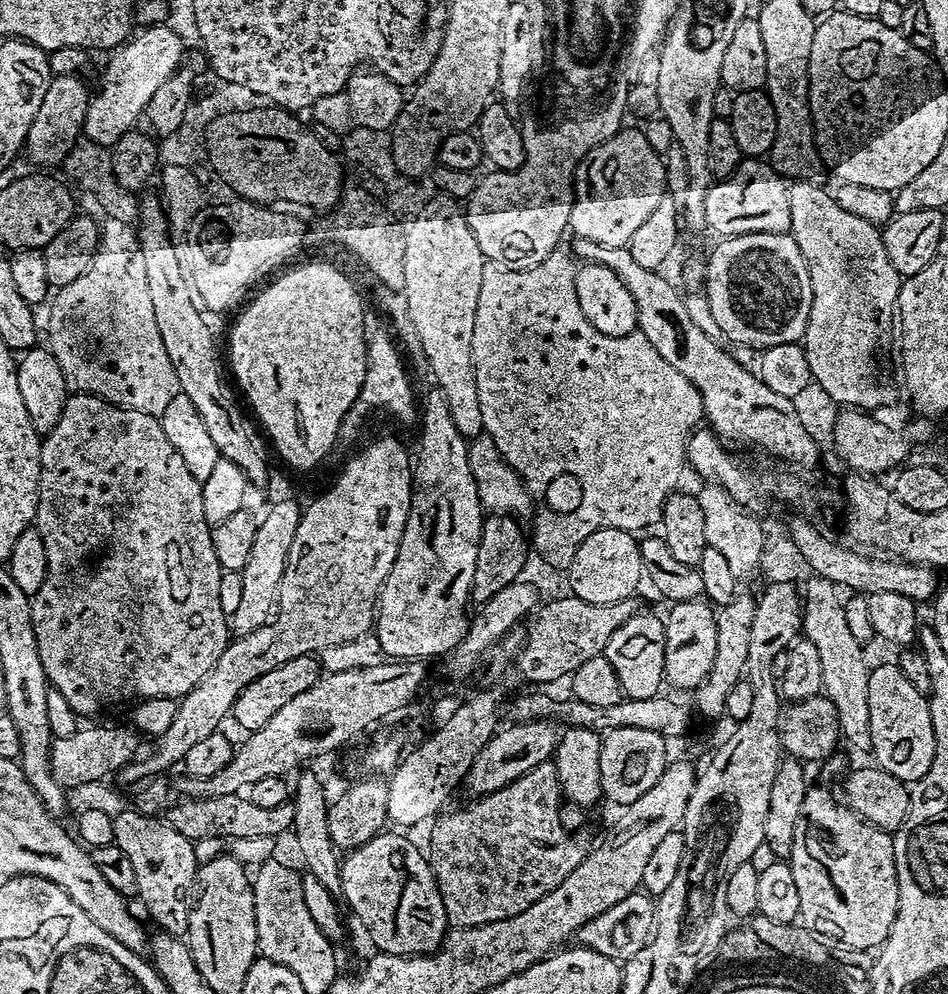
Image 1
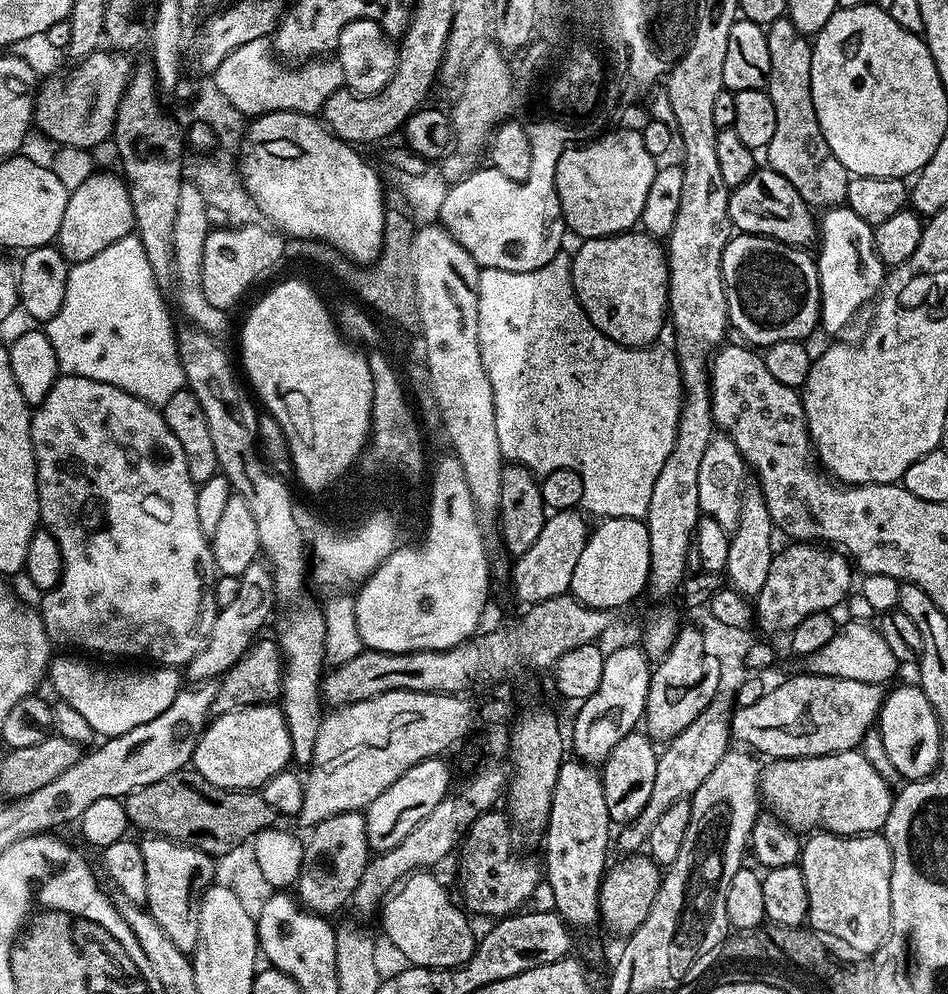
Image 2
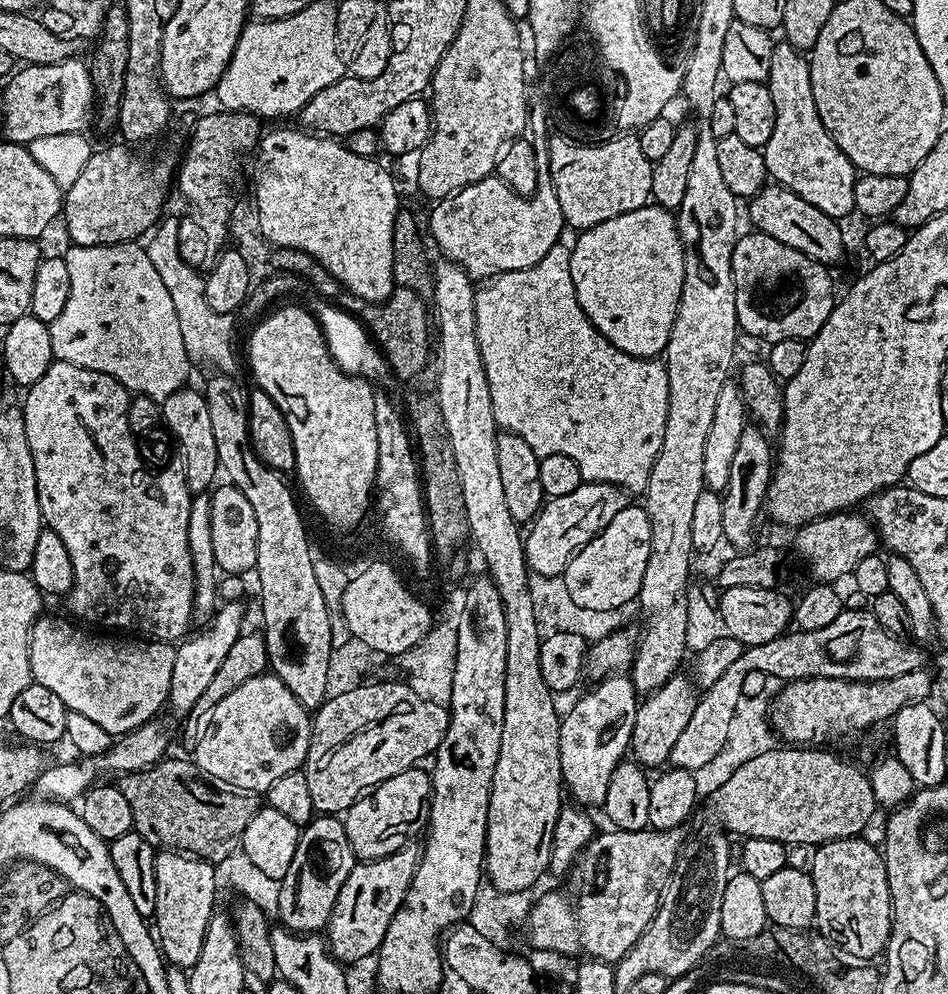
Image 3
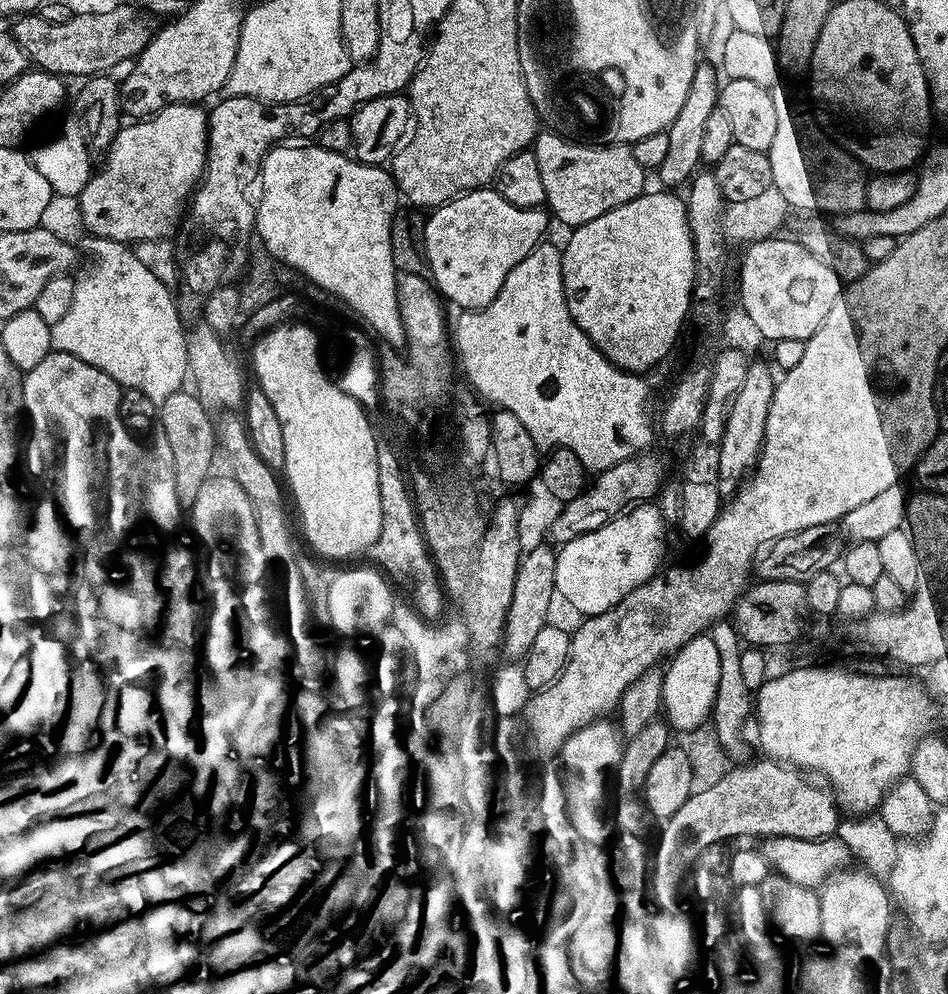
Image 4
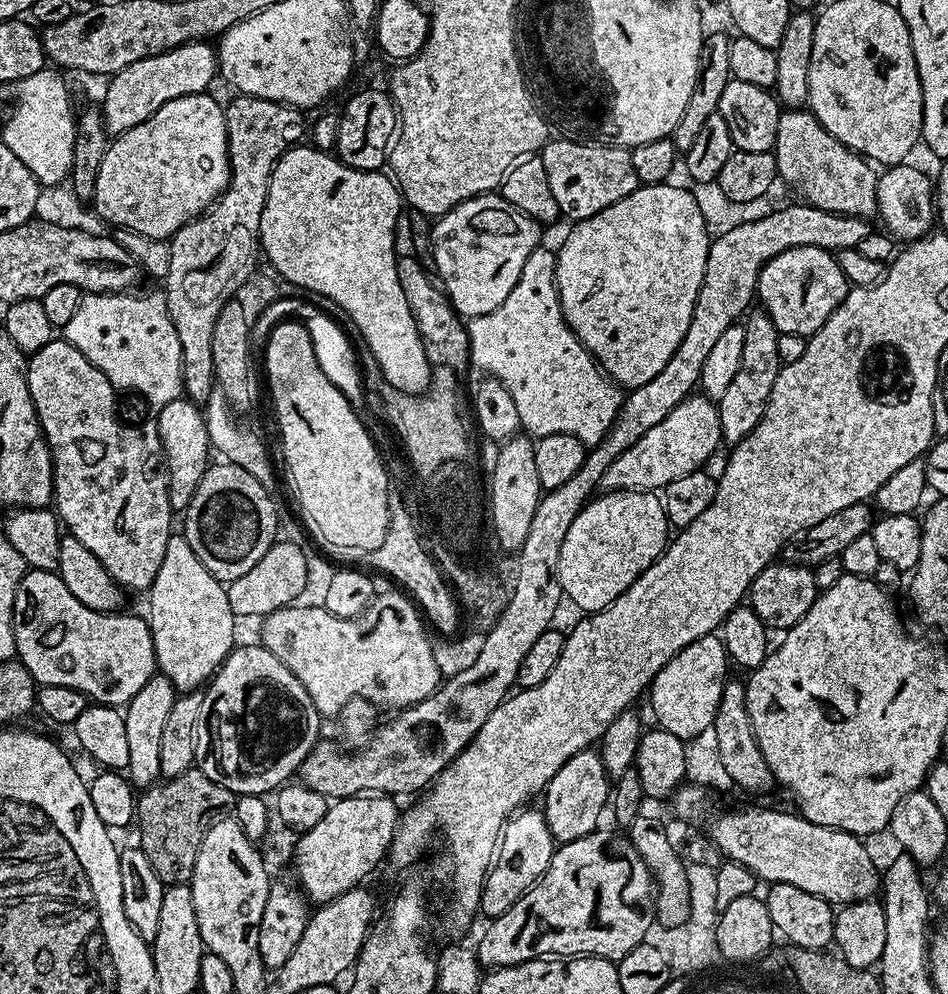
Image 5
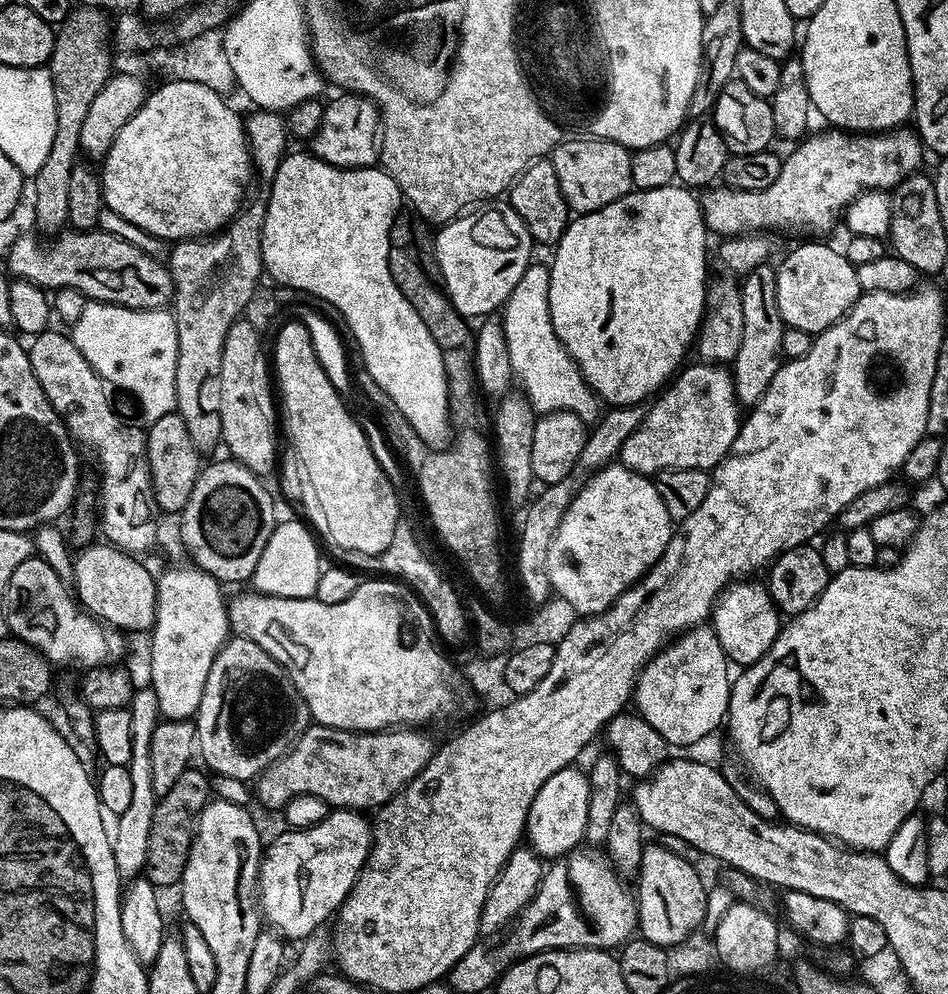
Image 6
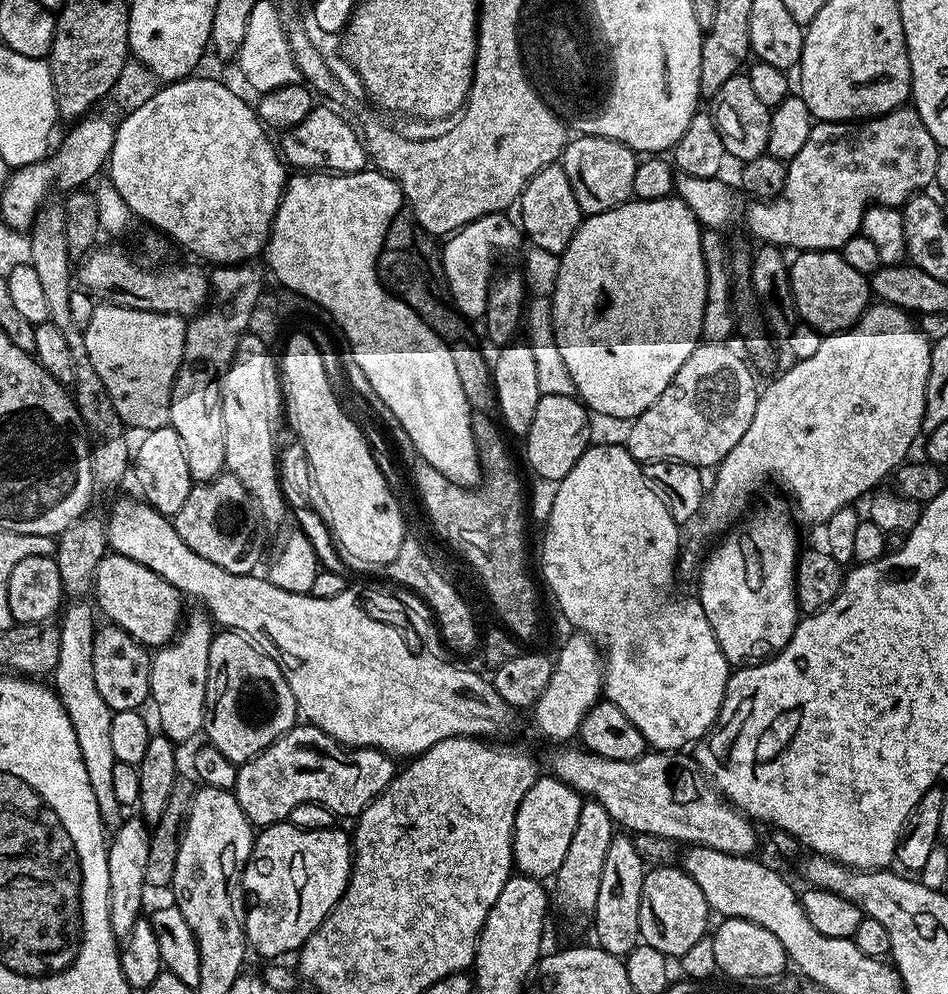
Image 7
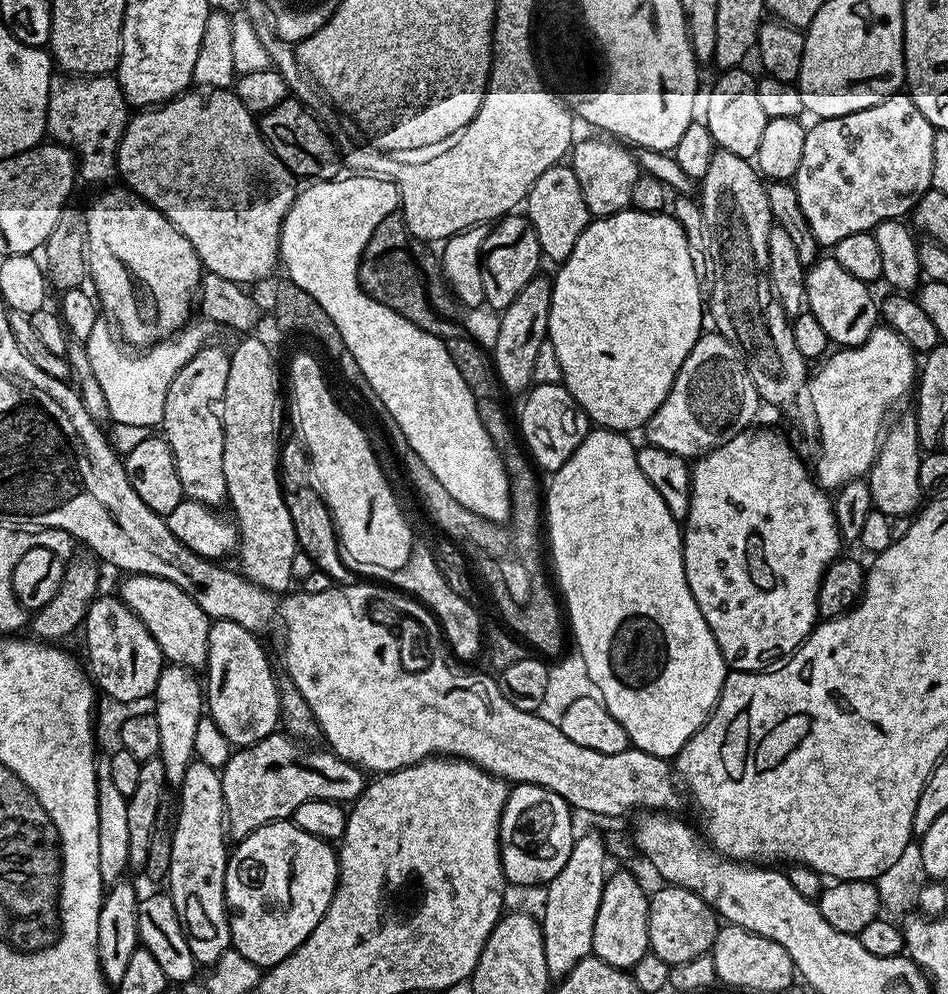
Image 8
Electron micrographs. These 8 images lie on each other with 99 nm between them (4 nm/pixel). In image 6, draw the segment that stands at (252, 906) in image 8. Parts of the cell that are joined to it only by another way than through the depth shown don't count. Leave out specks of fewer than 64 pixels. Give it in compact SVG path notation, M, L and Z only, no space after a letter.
M337 808L329 811L318 826L287 830L273 844L267 845L260 862L258 881L258 903L263 919L268 920L281 937L289 941L303 941L319 933L324 923L331 921L340 911L340 905L350 894L354 882L360 877L368 852L372 848L372 826L363 811L350 808Z

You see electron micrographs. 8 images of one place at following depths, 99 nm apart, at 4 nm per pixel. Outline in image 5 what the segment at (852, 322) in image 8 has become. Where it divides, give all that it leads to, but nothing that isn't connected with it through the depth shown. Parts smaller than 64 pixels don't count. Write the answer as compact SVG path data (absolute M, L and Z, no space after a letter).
M802 246L786 250L762 266L756 283L756 296L764 303L761 304L763 311L774 322L777 332L807 338L821 328L830 314L834 314L849 287L833 253L825 248Z

